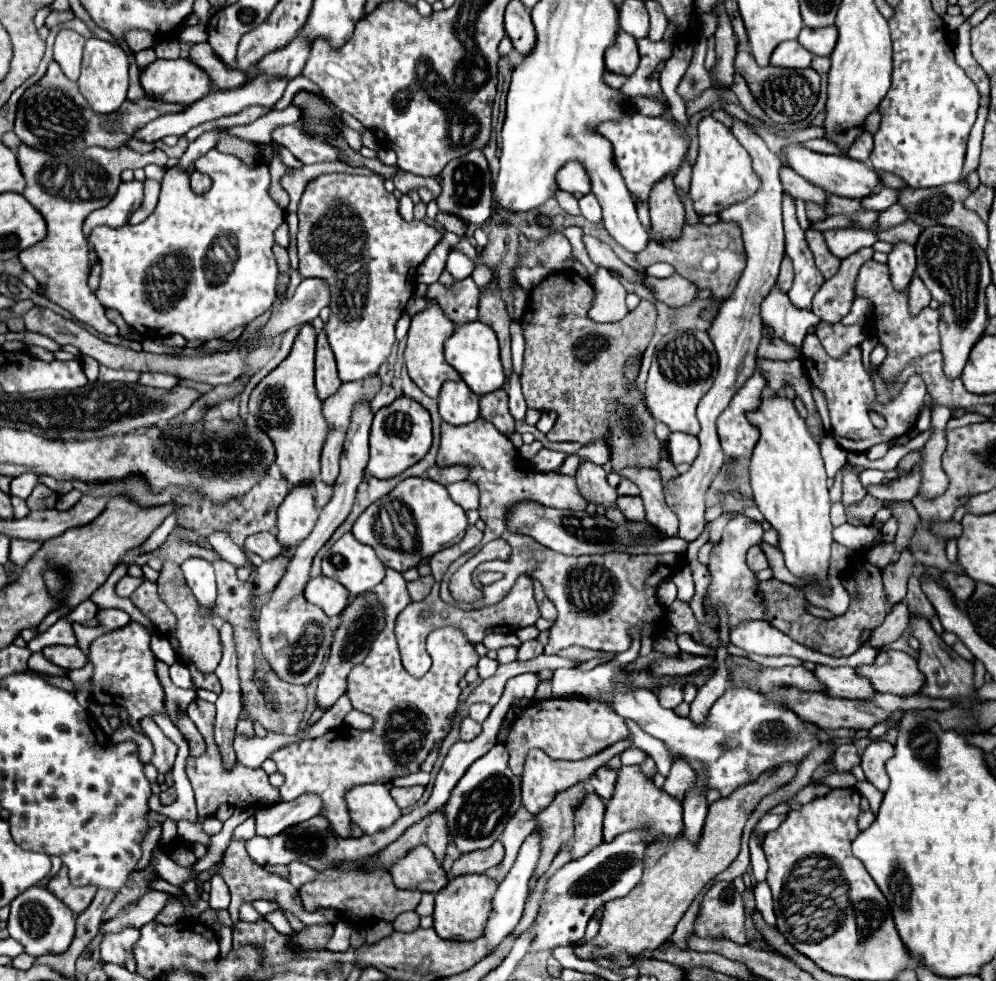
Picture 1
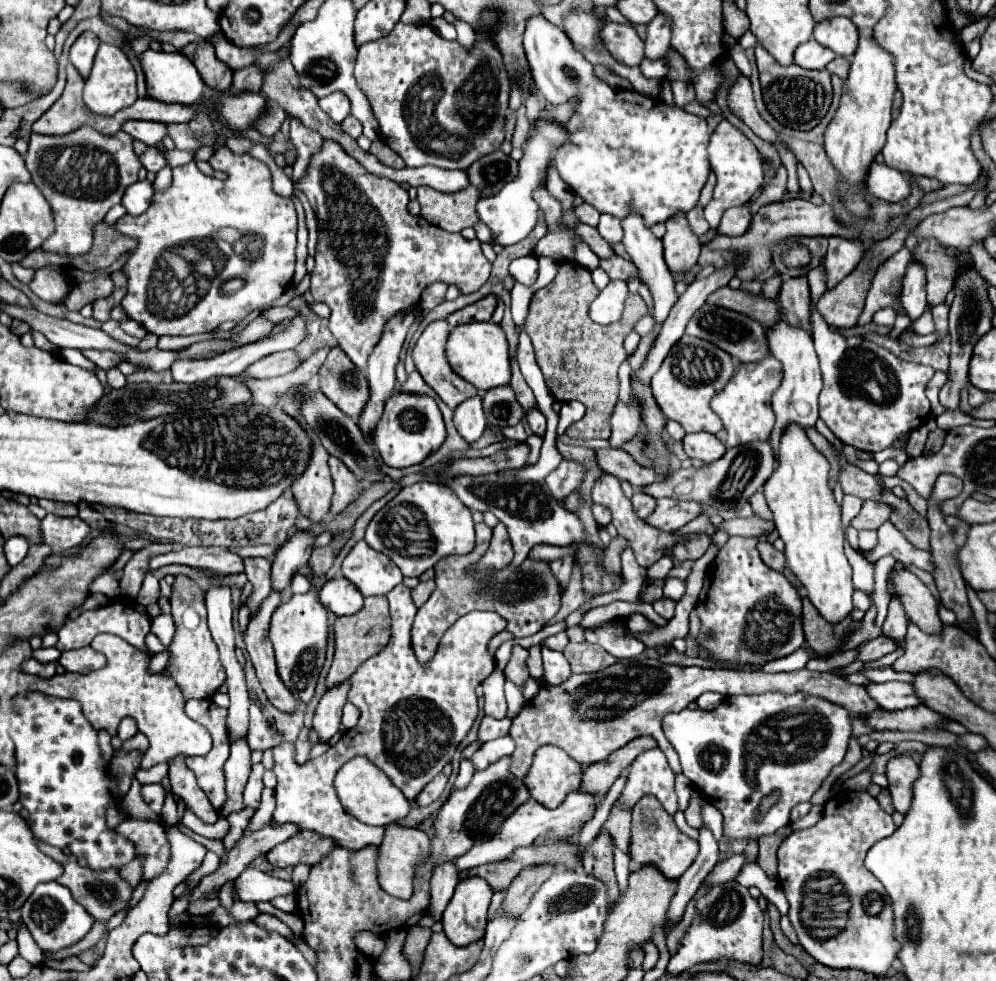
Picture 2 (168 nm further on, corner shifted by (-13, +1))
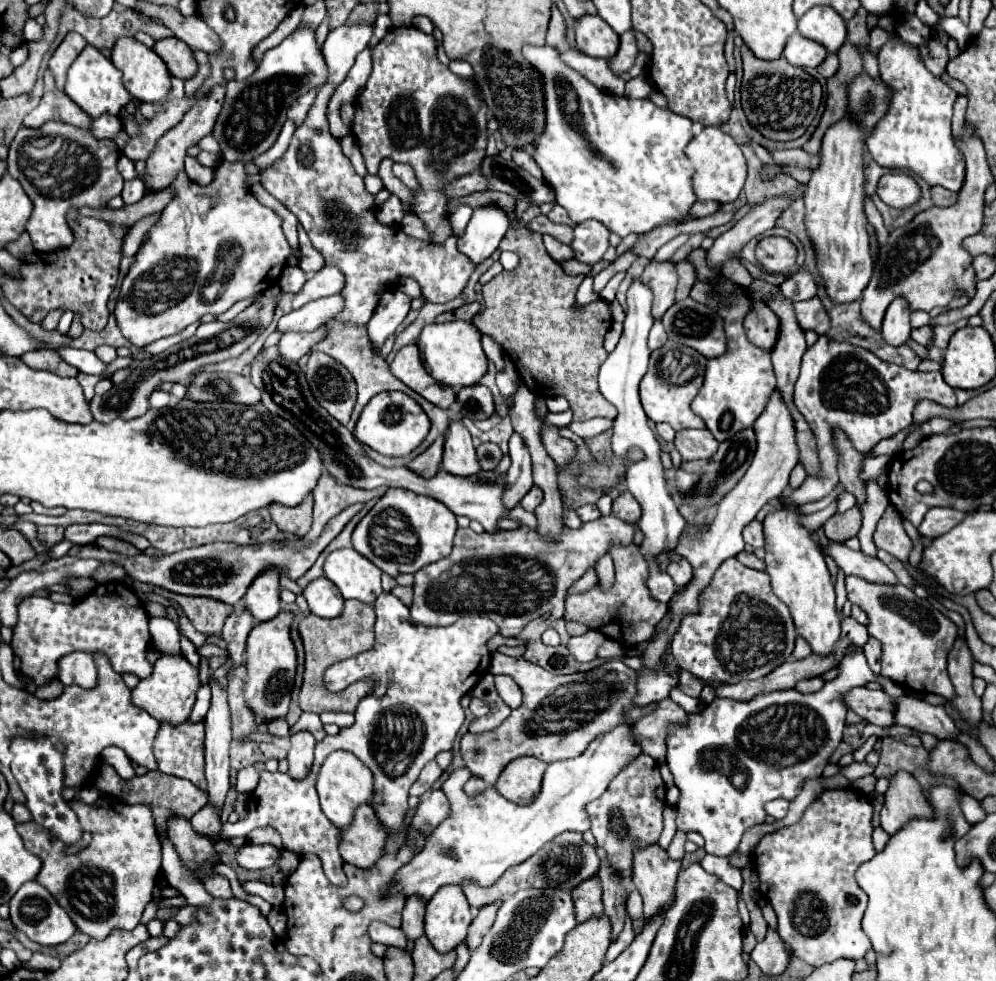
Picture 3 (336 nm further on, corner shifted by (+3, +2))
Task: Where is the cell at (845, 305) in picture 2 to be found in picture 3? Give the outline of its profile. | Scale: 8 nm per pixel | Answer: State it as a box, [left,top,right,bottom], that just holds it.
[794,298,830,336]

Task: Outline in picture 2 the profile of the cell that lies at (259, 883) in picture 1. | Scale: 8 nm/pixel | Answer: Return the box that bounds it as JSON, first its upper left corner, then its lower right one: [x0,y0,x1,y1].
[354,931,384,957]

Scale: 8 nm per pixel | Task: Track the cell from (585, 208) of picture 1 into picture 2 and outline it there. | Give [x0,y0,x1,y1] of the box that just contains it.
[598,213,622,245]

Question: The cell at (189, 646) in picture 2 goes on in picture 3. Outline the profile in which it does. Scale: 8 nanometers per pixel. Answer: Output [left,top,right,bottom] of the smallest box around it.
[132,656,198,726]

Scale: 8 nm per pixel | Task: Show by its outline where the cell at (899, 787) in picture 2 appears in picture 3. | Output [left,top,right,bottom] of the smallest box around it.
[880,772,934,836]

